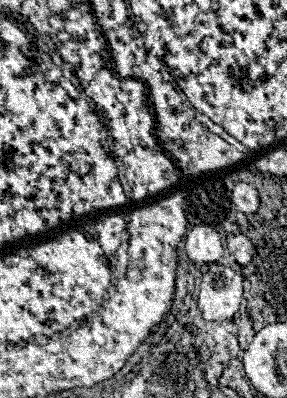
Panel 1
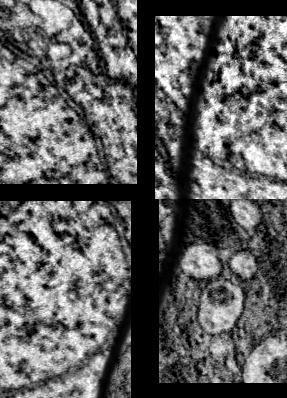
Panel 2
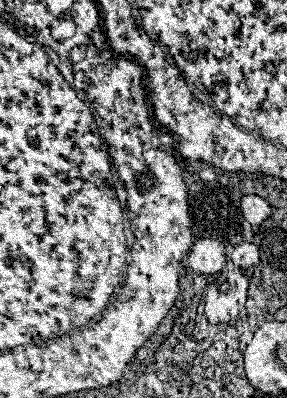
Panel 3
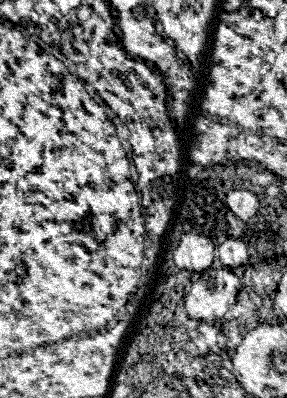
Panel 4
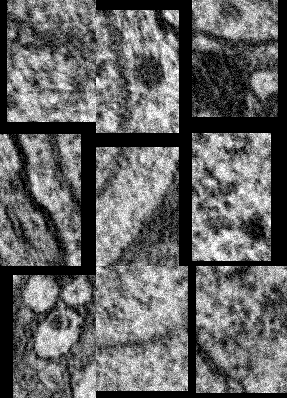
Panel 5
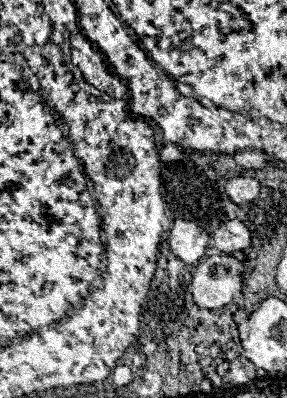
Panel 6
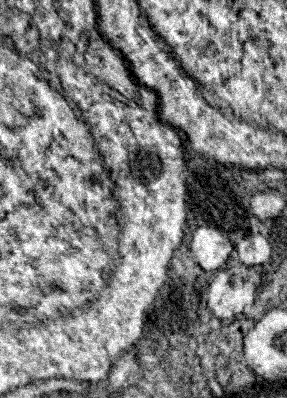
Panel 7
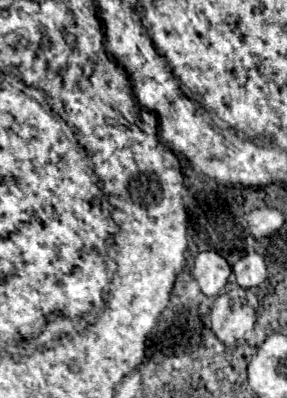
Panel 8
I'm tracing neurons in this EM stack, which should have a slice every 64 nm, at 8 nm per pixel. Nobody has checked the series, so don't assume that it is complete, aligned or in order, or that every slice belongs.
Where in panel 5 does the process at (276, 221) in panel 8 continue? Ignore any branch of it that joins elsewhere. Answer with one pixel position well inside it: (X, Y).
(265, 83)

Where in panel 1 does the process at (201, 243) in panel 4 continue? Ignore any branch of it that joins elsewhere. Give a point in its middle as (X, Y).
(204, 245)

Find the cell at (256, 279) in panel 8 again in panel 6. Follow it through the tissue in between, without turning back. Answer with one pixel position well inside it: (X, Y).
(231, 237)

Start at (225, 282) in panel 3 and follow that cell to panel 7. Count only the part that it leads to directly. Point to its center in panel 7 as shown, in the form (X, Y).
(233, 289)

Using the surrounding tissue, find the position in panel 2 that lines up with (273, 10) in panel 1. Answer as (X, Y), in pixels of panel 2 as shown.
(237, 28)

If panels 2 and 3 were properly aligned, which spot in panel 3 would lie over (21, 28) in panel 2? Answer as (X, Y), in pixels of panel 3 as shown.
(29, 6)

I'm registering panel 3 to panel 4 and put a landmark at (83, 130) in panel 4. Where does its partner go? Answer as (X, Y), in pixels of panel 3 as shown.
(60, 127)

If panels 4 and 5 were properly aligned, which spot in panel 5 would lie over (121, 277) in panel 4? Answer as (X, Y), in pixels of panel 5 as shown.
(100, 162)

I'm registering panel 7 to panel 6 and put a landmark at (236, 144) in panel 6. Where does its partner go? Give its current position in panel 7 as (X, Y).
(257, 161)

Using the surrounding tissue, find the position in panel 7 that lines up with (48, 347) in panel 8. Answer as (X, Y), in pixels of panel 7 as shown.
(47, 317)

